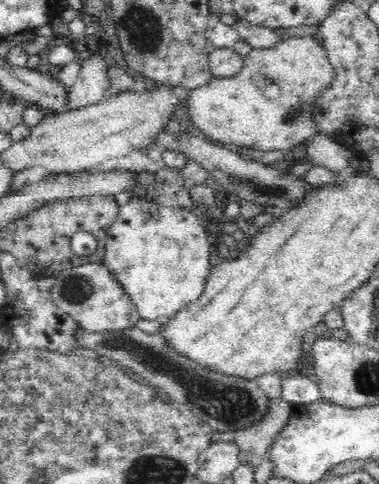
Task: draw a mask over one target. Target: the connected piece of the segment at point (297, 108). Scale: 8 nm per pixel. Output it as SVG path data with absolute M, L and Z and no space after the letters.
M312 35L288 37L276 42L272 48L252 49L243 59L240 72L234 77L216 77L205 86L189 91L184 100L190 120L197 133L213 142L236 144L258 150L291 150L317 134L315 122L310 119L315 97L332 84L335 69L330 50L320 46Z

